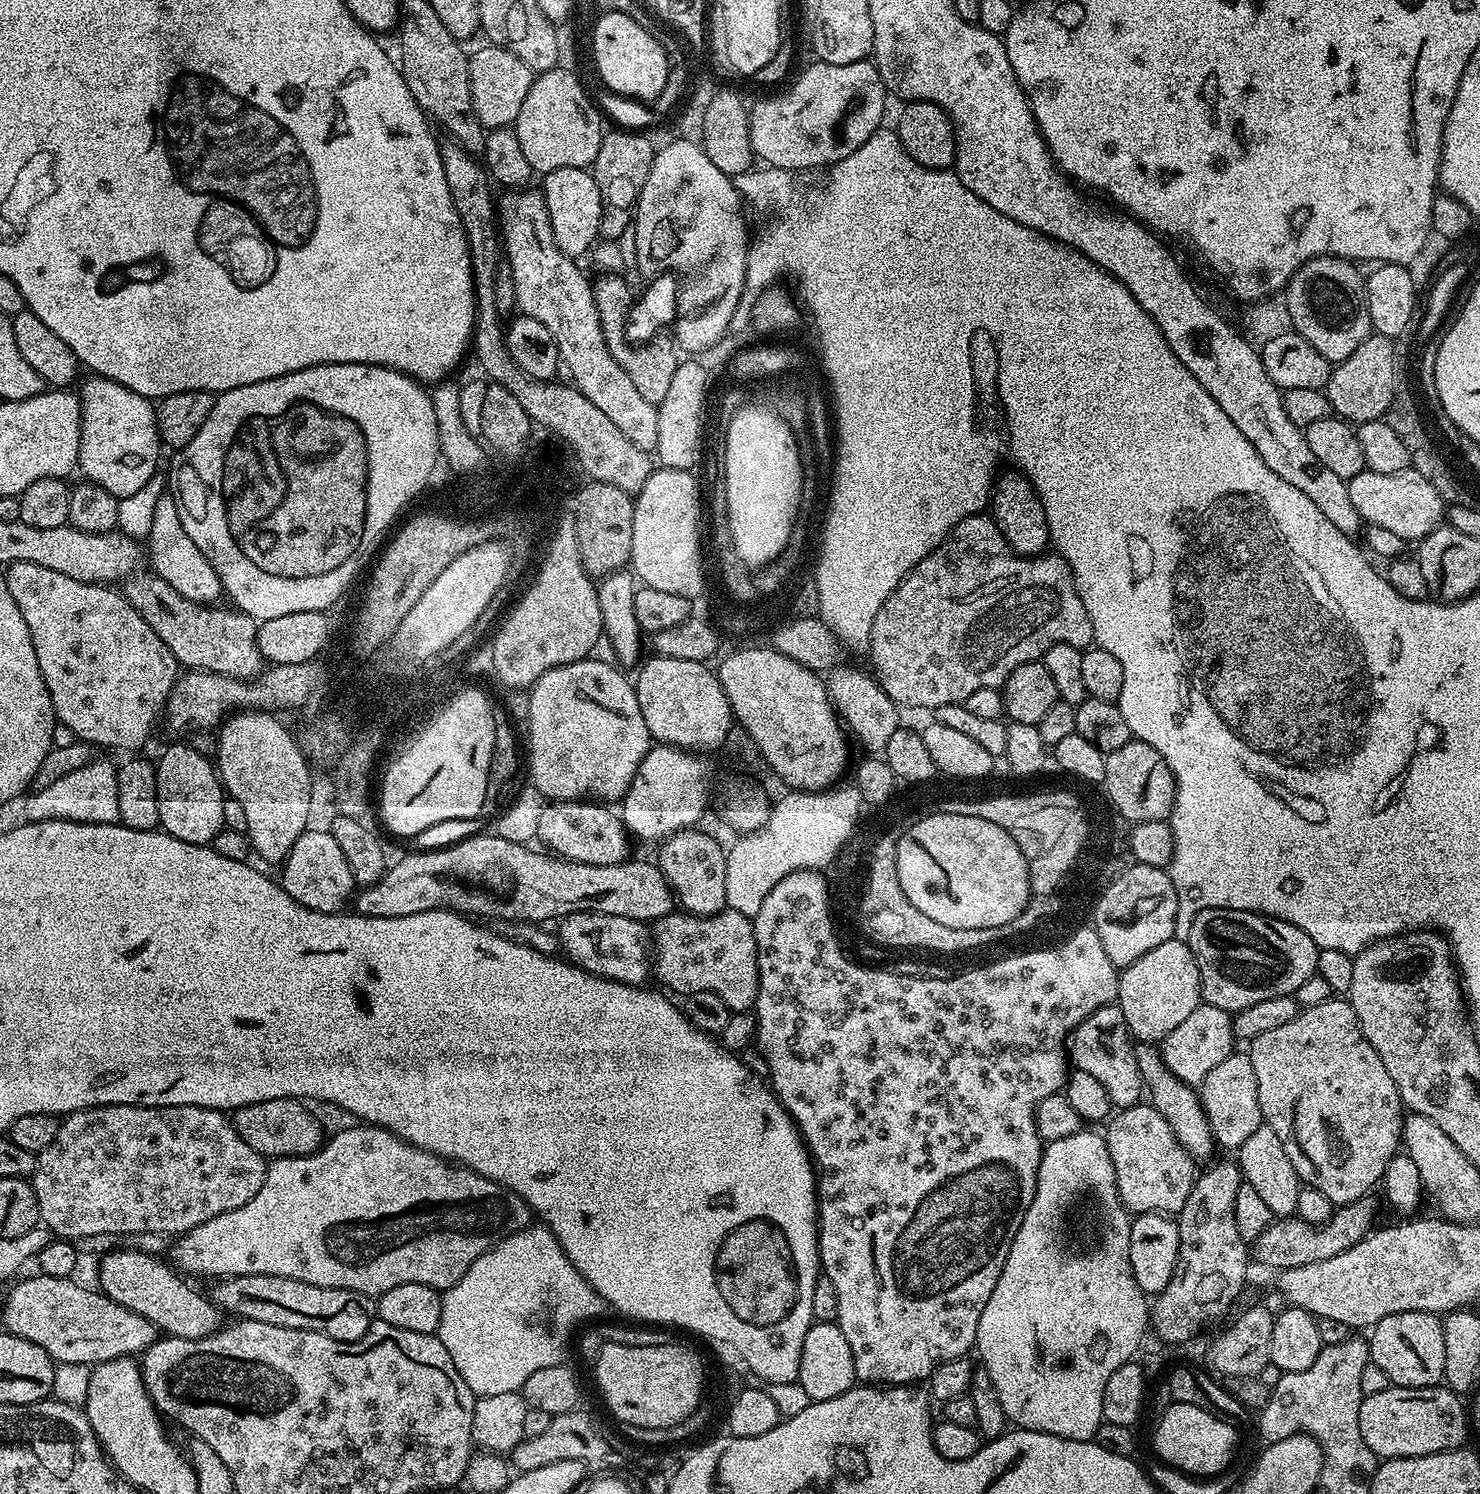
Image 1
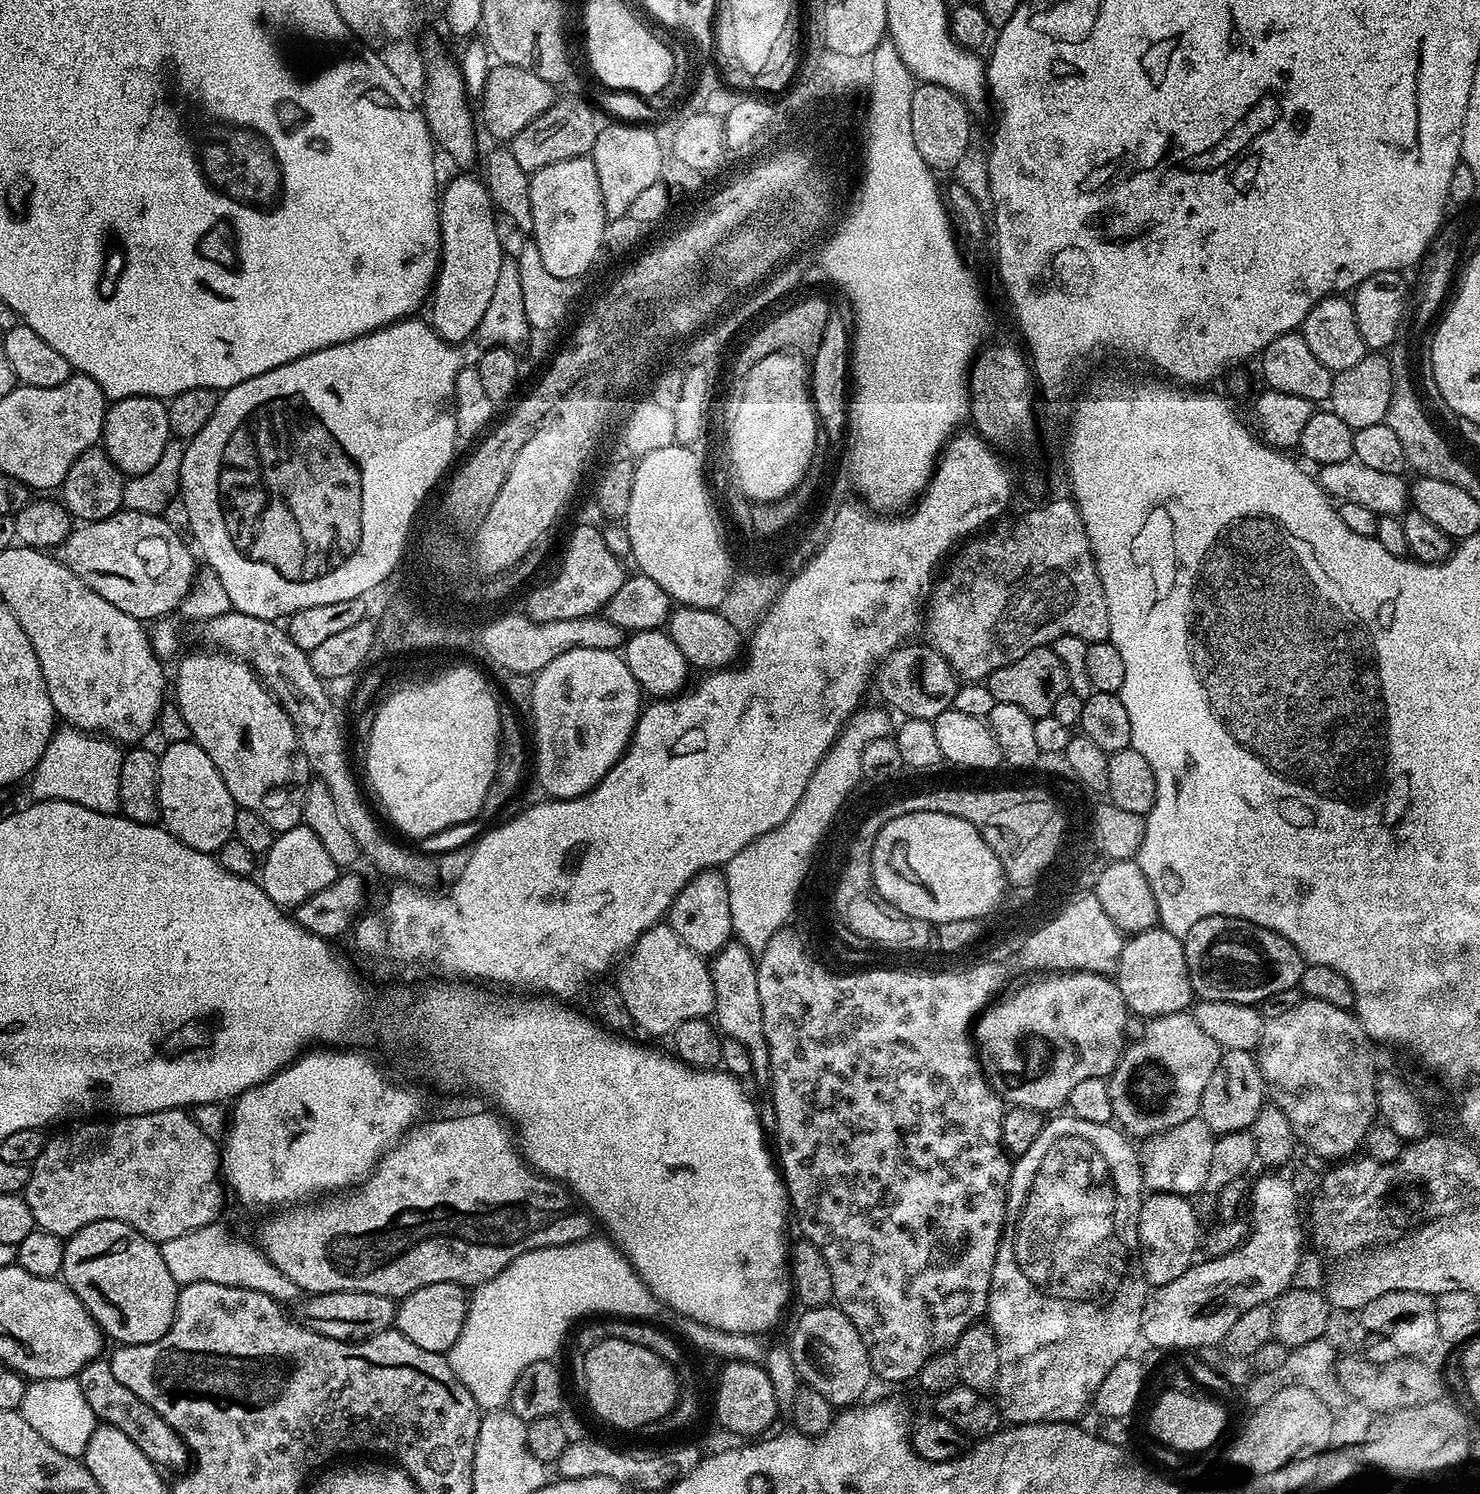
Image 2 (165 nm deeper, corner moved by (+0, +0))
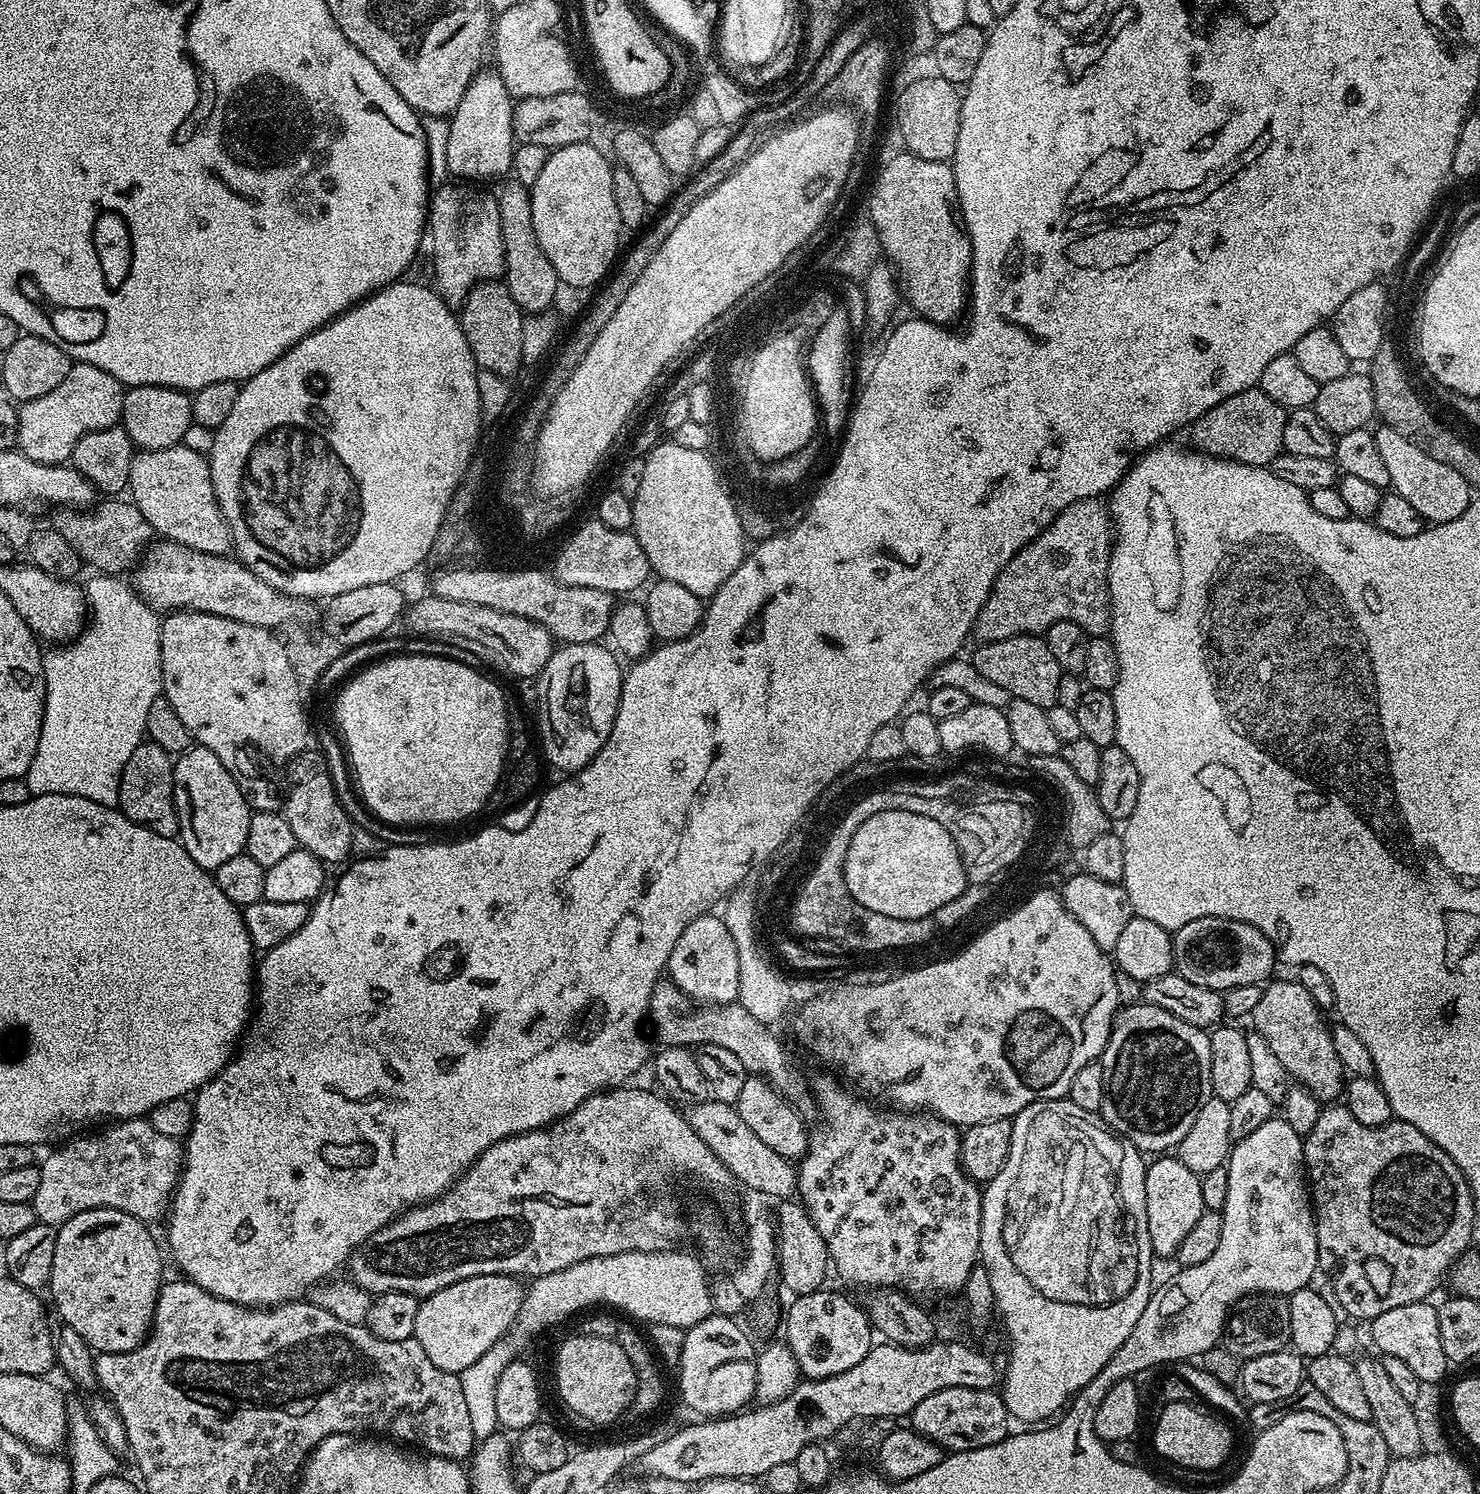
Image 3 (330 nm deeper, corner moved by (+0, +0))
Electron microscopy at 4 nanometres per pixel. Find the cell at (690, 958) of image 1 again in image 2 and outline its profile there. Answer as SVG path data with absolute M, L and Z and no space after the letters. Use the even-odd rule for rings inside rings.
M729 942L711 957L710 971L716 995L715 1027L727 1039L742 1042L742 1046L746 1046L752 1063L752 1076L767 1081L770 1054L766 1046L766 1034L762 1030L762 1006L758 1002L756 960L745 944Z

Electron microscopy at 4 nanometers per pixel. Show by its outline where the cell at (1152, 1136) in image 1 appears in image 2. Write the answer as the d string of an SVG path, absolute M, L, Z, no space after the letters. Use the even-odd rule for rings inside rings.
M1199 1115L1192 1116L1164 1132L1155 1132L1139 1145L1140 1175L1152 1192L1173 1192L1179 1196L1195 1197L1195 1192L1205 1191L1206 1174L1210 1172L1210 1154L1214 1154L1216 1136L1201 1120Z

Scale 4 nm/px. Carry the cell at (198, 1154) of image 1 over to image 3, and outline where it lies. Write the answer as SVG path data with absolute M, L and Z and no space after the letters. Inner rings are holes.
M147 1118L122 1120L111 1126L113 1128L108 1128L105 1132L96 1132L93 1136L80 1134L53 1147L53 1152L45 1158L44 1164L39 1165L38 1194L34 1194L31 1202L39 1223L59 1226L74 1218L74 1214L91 1208L122 1210L145 1222L163 1221L167 1217L168 1210L172 1207L172 1194L180 1179L180 1169L184 1167L181 1141L166 1138L166 1134L158 1134L158 1130L150 1126Z

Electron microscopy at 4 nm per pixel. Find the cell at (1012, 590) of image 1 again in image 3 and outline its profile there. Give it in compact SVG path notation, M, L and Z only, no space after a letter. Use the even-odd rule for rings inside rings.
M1103 499L1079 500L1070 506L1066 506L1066 510L1062 510L1058 514L1058 518L1054 518L1054 522L1050 526L1046 526L1046 530L1042 530L1042 534L1038 534L1038 538L1031 540L1021 552L1014 554L1012 561L996 575L994 586L990 590L990 594L976 619L975 635L977 637L980 635L979 639L984 642L1001 640L1002 638L1014 638L1015 636L1031 636L1047 632L1048 627L1054 622L1069 620L1070 622L1078 622L1078 626L1082 626L1082 630L1088 633L1089 637L1108 636L1112 627L1112 606L1108 599L1108 559L1112 557L1113 543L1114 525L1109 505Z

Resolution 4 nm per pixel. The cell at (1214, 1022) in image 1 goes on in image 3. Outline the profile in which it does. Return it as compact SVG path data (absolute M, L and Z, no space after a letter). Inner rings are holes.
M1147 1002L1139 1003L1132 1004L1129 1008L1127 1006L1121 1007L1116 1013L1116 1019L1112 1021L1112 1033L1106 1042L1104 1053L1101 1054L1098 1061L1102 1066L1102 1082L1104 1083L1102 1106L1100 1107L1099 1115L1117 1136L1134 1145L1135 1148L1139 1148L1141 1153L1156 1152L1152 1154L1164 1154L1169 1150L1175 1149L1182 1142L1182 1138L1186 1138L1186 1130L1190 1130L1190 1126L1194 1126L1194 1118L1198 1118L1202 1106L1213 1096L1212 1083L1210 1082L1209 1033L1198 1026L1190 1026L1190 1022L1182 1022L1182 1018L1178 1018L1158 1006Z

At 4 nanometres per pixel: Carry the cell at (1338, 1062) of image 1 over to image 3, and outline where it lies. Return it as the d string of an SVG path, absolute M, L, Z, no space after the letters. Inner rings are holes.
M1295 979L1275 980L1264 988L1262 999L1258 1001L1258 1006L1254 1006L1251 1027L1266 1038L1270 1050L1274 1050L1278 1062L1286 1066L1289 1077L1297 1085L1307 1088L1320 1102L1335 1101L1344 1091L1346 1073L1338 1054L1334 1052L1329 1025L1324 1025L1320 1017L1323 1016L1322 1009Z

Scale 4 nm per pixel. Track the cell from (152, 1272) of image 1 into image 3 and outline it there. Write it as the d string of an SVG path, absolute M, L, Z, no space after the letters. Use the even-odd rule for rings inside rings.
M113 1208L82 1210L56 1228L54 1270L50 1270L48 1288L63 1323L78 1330L93 1353L133 1352L147 1340L152 1330L158 1294L165 1276L160 1248L148 1228L151 1227L145 1221Z

